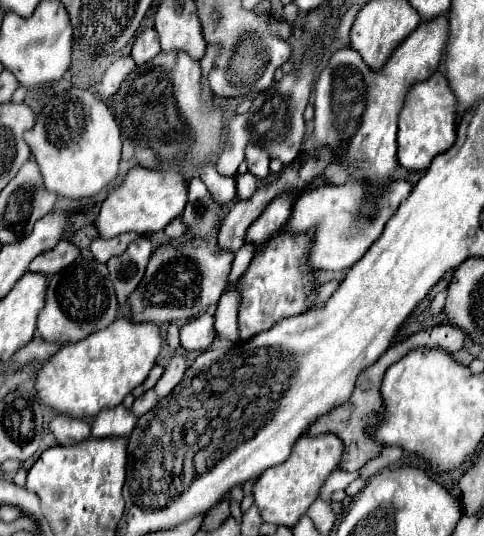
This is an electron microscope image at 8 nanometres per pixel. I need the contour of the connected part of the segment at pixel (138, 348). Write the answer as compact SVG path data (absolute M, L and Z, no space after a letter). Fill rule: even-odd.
M116 319L110 327L94 331L82 341L66 343L62 351L52 355L52 359L44 363L44 367L36 375L38 399L50 405L54 411L64 411L66 415L76 419L96 417L106 407L108 409L118 407L128 393L132 393L136 387L144 383L150 369L156 365L160 349L162 349L162 337L160 337L160 329L154 323L132 323L128 319Z

